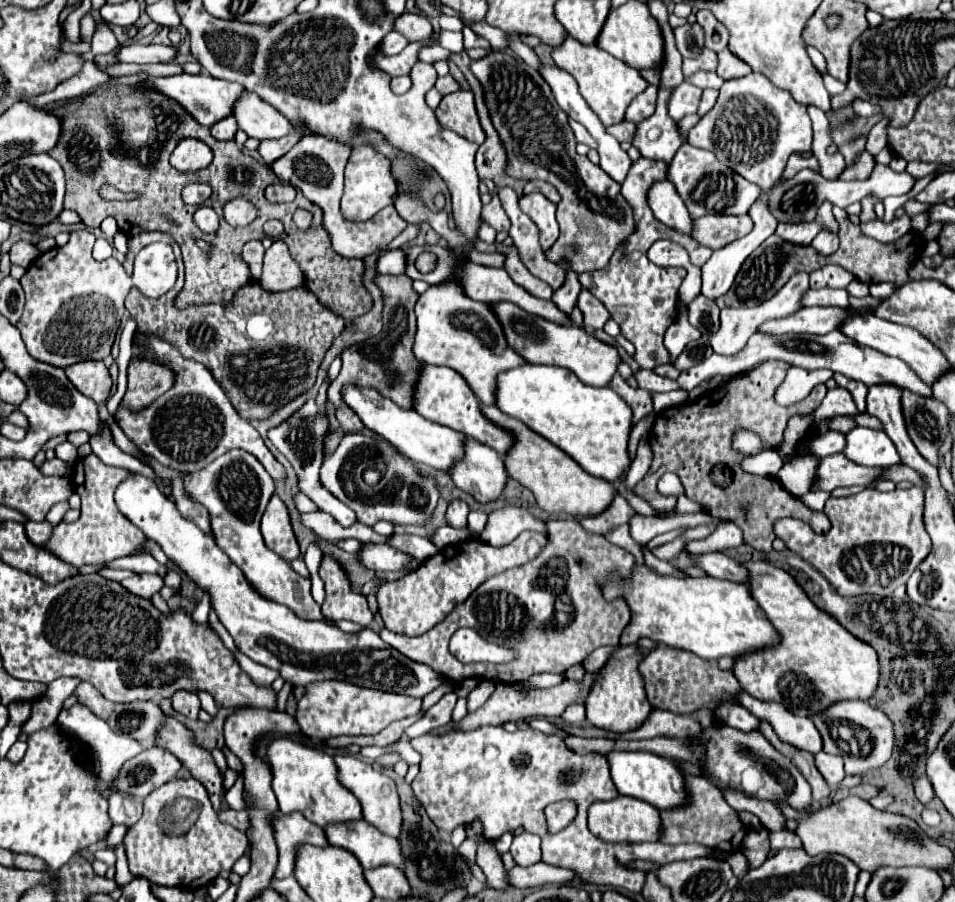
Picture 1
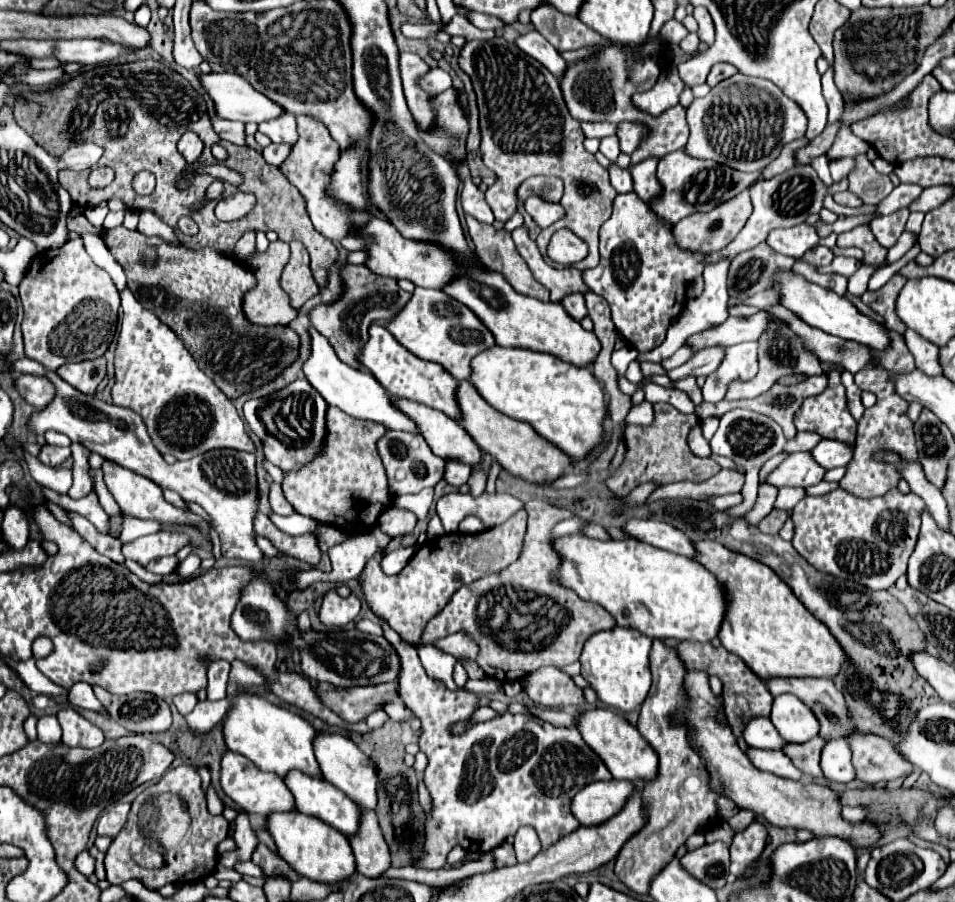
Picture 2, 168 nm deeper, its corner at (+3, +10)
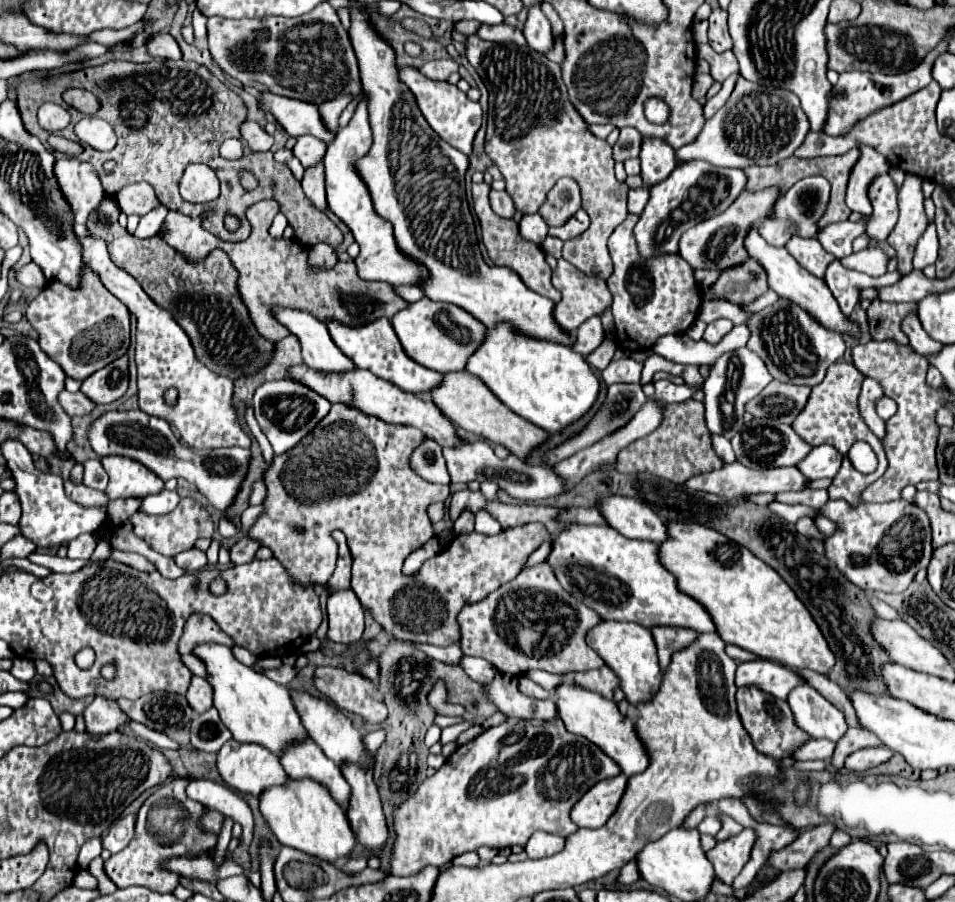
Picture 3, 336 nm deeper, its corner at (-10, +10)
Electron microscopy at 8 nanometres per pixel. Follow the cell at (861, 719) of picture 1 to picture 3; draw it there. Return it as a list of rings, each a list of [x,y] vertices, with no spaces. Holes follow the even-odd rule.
[[[754,660],[754,662],[742,662],[736,670],[736,686],[754,686],[766,694],[772,694],[776,698],[786,700],[792,688],[798,684],[804,684],[802,678],[796,672],[790,672],[784,666],[770,662],[770,660]]]

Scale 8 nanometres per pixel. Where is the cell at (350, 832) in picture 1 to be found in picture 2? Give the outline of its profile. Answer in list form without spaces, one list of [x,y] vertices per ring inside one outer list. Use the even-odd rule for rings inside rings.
[[[291,770],[285,776],[285,784],[287,788],[293,792],[295,802],[297,802],[297,810],[301,810],[307,816],[315,816],[321,822],[333,826],[335,830],[339,830],[341,834],[345,834],[347,838],[351,838],[353,834],[357,834],[359,826],[361,826],[361,810],[355,802],[351,802],[341,790],[337,790],[333,784],[329,782],[321,782],[317,778],[311,778],[299,770]]]

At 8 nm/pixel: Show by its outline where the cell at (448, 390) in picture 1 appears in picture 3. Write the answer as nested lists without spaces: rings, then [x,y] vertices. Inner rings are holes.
[[[378,318],[376,322],[370,322],[366,326],[346,326],[336,320],[326,320],[326,326],[328,326],[328,332],[330,332],[334,344],[342,350],[344,356],[348,356],[354,362],[356,368],[370,370],[378,378],[388,380],[406,392],[412,392],[412,394],[428,392],[434,386],[438,386],[442,380],[442,374],[416,364],[412,358],[408,358],[404,354],[388,318]]]

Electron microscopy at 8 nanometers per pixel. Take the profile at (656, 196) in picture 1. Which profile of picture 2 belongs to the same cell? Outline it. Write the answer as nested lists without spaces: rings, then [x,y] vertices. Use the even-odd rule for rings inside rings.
[[[649,158],[645,162],[635,164],[631,168],[631,176],[633,176],[633,188],[643,202],[651,204],[661,198],[663,190],[661,182],[657,182],[657,158]]]

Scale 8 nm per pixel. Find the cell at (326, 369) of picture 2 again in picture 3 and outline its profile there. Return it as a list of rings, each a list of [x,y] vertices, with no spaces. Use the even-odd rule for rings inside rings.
[[[274,306],[272,316],[294,334],[302,346],[302,358],[308,366],[320,372],[348,372],[354,370],[354,364],[334,346],[326,324],[320,322],[306,310],[292,310]]]

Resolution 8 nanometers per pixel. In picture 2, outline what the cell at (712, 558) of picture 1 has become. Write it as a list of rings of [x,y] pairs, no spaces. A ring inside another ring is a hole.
[[[649,518],[649,520],[629,520],[623,530],[631,536],[635,536],[641,542],[647,542],[651,546],[681,554],[681,556],[695,556],[695,546],[693,540],[687,538],[685,532],[673,528],[671,524],[657,520],[657,518]]]

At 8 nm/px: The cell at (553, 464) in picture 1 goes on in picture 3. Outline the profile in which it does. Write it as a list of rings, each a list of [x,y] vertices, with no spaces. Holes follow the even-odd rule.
[[[446,372],[442,374],[442,382],[436,386],[436,390],[430,390],[434,404],[440,408],[444,416],[448,416],[452,422],[462,426],[468,432],[474,432],[480,438],[486,438],[494,444],[506,446],[512,454],[518,458],[526,458],[526,454],[532,452],[538,444],[546,440],[546,432],[532,422],[520,418],[514,414],[508,406],[504,406],[492,392],[490,388],[484,386],[484,382],[478,376],[472,376],[470,372]]]

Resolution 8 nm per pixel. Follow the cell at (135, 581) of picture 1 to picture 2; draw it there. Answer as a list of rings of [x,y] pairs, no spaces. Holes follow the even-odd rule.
[[[167,556],[167,558],[157,558],[157,560],[149,562],[145,566],[145,570],[153,572],[153,574],[159,574],[159,576],[167,576],[167,574],[171,574],[177,568],[177,564],[179,562],[177,562],[175,556]]]

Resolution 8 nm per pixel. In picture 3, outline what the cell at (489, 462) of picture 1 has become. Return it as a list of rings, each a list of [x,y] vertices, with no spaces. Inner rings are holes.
[[[296,364],[290,366],[290,378],[296,382],[302,382],[306,388],[314,390],[316,394],[322,394],[322,398],[326,398],[332,404],[344,404],[344,406],[354,406],[356,410],[368,414],[368,416],[376,416],[388,424],[404,424],[404,426],[414,426],[418,430],[422,430],[430,440],[436,440],[440,446],[456,446],[460,442],[460,438],[456,436],[450,420],[436,408],[434,402],[426,402],[422,398],[418,398],[416,394],[404,392],[398,386],[394,386],[392,382],[386,382],[382,378],[376,378],[374,374],[370,374],[368,370],[350,370],[350,372],[318,372],[312,370],[306,364]]]

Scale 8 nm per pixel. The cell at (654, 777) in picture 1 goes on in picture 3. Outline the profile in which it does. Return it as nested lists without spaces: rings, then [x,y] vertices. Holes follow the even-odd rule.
[[[562,682],[556,688],[556,696],[558,696],[556,698],[558,716],[562,722],[566,722],[566,730],[570,730],[572,734],[584,736],[592,744],[600,746],[602,752],[606,752],[622,768],[622,772],[626,776],[646,770],[648,754],[634,730],[634,722],[620,714],[618,704],[614,700],[606,700],[606,698],[602,698],[602,694],[590,692],[590,690],[580,688],[578,684],[572,684],[572,682]]]

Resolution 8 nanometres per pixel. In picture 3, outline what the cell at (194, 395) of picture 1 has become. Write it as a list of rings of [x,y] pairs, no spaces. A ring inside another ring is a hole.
[[[94,236],[78,238],[82,246],[82,264],[90,266],[98,274],[100,282],[114,294],[128,310],[136,316],[136,364],[138,364],[138,404],[146,414],[164,418],[176,426],[182,440],[190,448],[222,448],[240,446],[250,448],[250,436],[240,428],[240,420],[234,412],[232,402],[232,380],[208,370],[194,354],[188,334],[174,320],[174,316],[156,306],[154,300],[140,288],[140,284],[126,272],[120,270],[108,256],[106,242]],[[174,386],[178,388],[178,404],[168,408],[164,404],[164,392]]]

